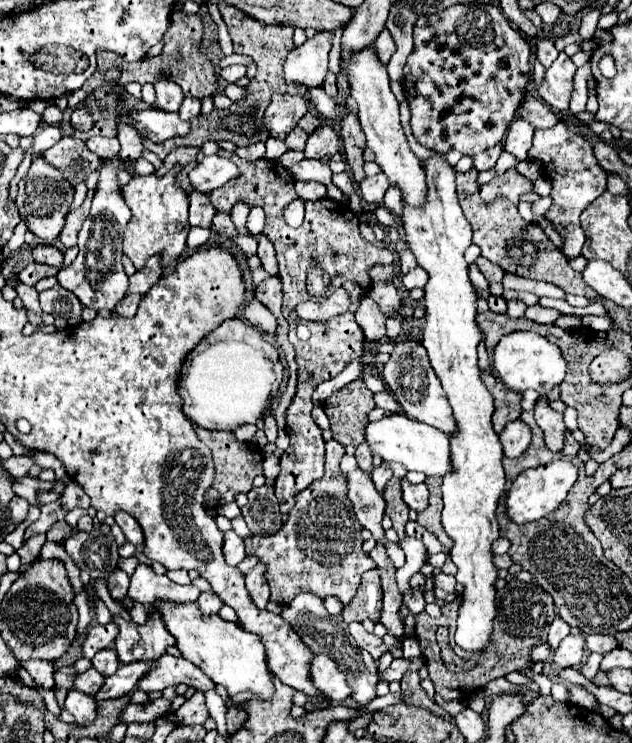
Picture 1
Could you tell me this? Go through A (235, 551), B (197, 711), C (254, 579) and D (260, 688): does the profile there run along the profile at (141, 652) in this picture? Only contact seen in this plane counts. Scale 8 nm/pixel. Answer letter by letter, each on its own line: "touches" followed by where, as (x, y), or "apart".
A: apart
B: apart
C: apart
D: touches (165, 626)

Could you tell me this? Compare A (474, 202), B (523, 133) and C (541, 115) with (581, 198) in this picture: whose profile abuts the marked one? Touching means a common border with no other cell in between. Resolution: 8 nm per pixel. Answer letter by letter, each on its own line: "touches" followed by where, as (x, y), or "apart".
A: touches (564, 253)
B: touches (531, 144)
C: touches (548, 127)

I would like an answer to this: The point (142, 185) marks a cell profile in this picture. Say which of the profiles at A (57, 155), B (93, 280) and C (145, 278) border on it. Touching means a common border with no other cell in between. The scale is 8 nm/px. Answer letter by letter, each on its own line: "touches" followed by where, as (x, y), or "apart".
A: apart
B: touches (128, 221)
C: touches (149, 258)

